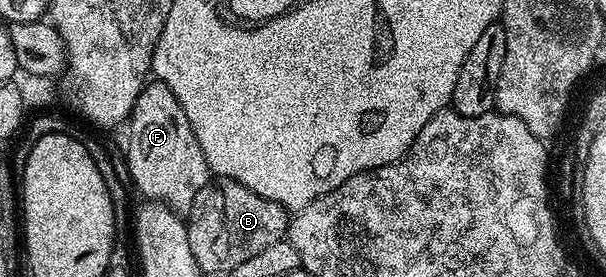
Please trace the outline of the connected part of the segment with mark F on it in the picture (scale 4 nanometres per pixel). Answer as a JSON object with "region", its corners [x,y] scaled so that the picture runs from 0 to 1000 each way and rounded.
{"region":[[[264,292],[241,296],[223,365],[211,458],[213,563],[206,588],[213,599],[216,661],[219,643],[218,671],[226,671],[241,722],[264,726],[294,769],[310,765],[318,715],[340,686],[338,657],[348,646],[348,621],[328,509],[322,509],[315,437],[309,437],[309,408],[302,408],[302,379],[295,379],[289,336]]]}

